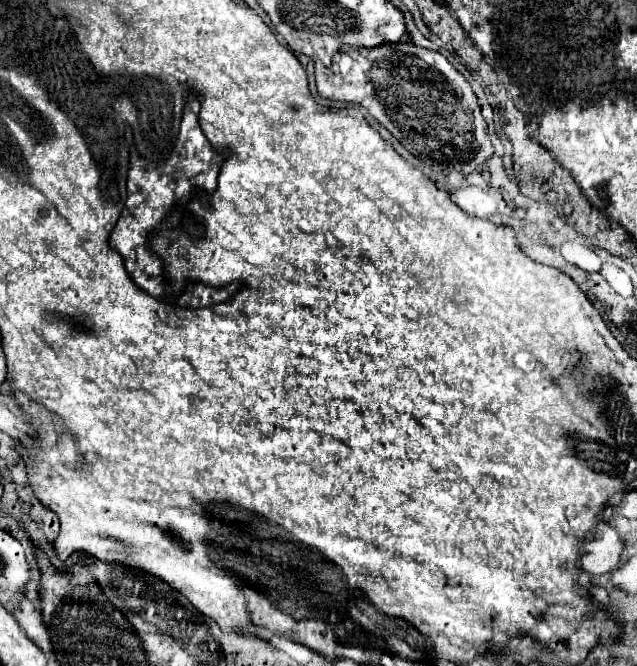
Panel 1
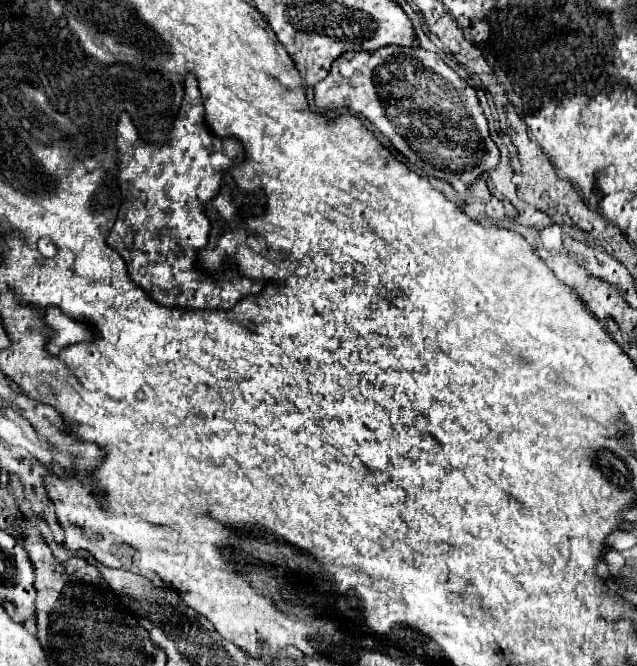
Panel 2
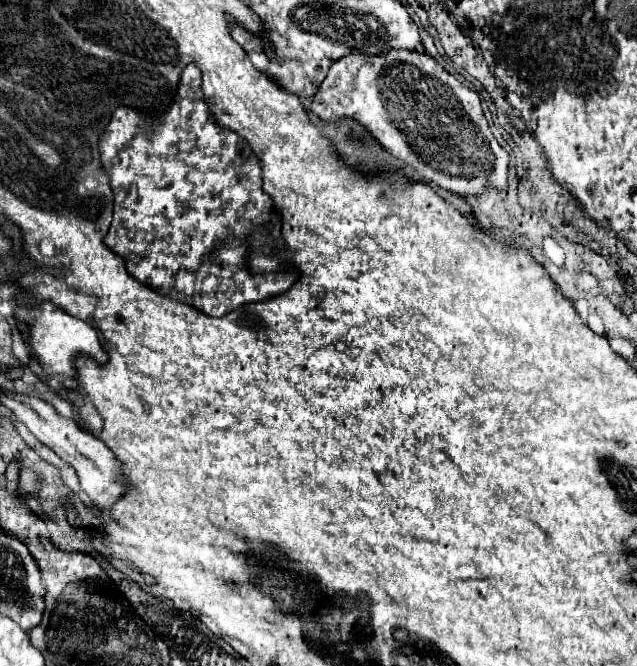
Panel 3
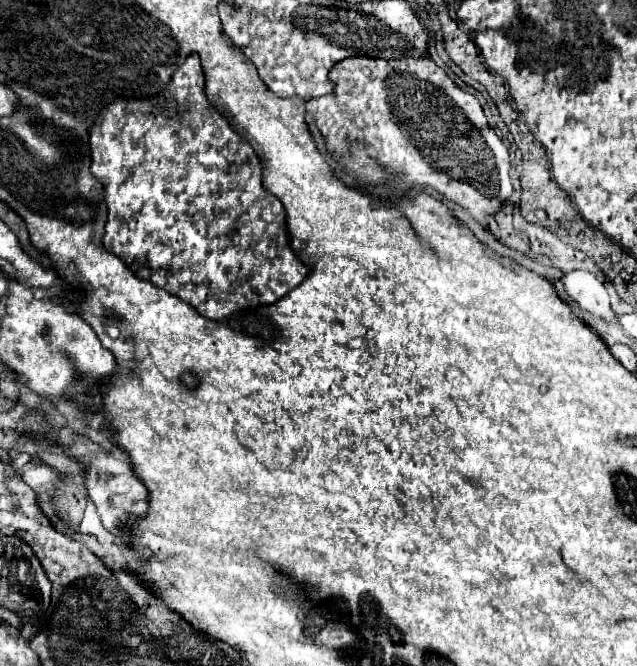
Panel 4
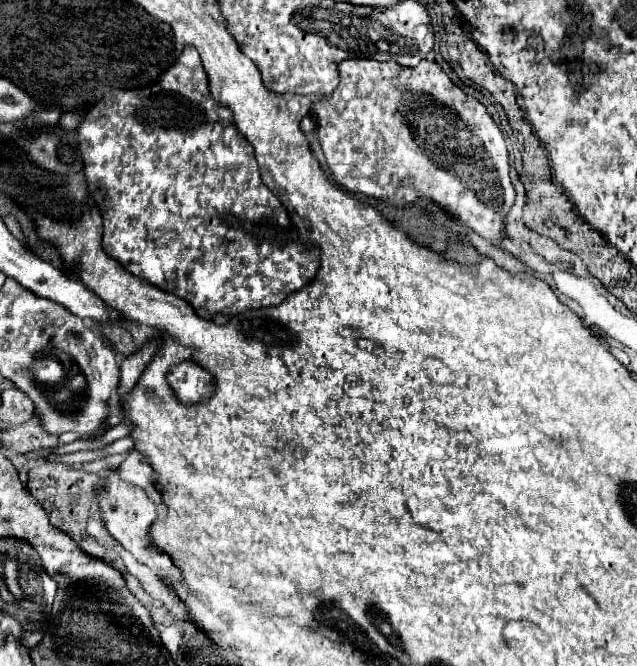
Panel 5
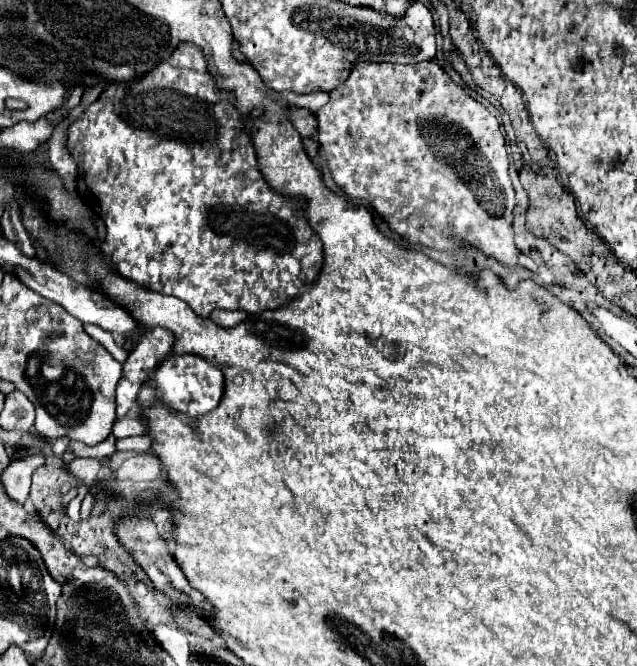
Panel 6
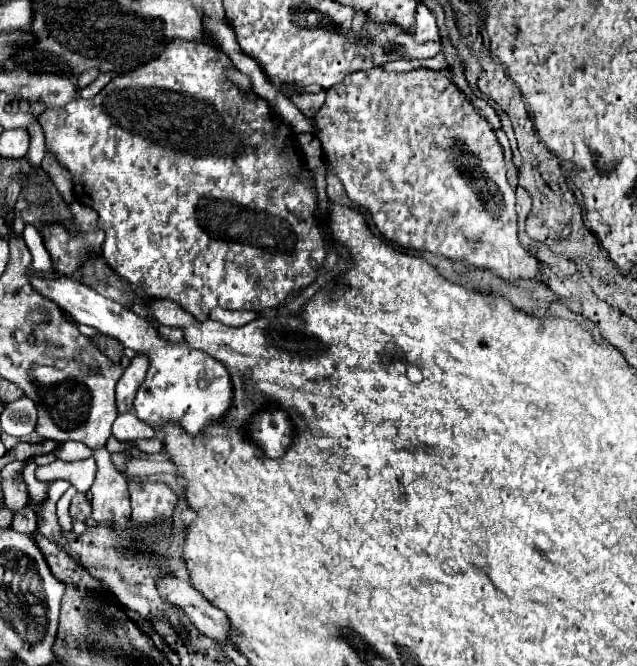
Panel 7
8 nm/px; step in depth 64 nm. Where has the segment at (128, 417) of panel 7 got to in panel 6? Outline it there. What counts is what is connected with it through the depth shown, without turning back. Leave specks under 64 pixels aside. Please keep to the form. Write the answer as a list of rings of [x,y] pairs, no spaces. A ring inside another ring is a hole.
[[[124,416],[124,418],[118,418],[114,422],[114,430],[112,434],[116,438],[126,438],[126,436],[142,436],[142,434],[148,434],[148,428],[144,422],[136,420],[136,418],[130,418],[130,416]]]

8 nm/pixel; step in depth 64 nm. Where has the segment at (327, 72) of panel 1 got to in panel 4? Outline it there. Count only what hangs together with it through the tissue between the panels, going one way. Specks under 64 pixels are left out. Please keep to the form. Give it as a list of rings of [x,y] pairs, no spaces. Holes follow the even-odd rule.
[[[368,56],[348,58],[330,72],[336,84],[332,94],[306,102],[306,112],[316,120],[326,150],[338,158],[344,172],[362,190],[390,188],[406,196],[412,188],[434,188],[446,200],[462,206],[482,228],[488,230],[486,216],[492,216],[512,196],[510,154],[502,138],[488,124],[480,102],[460,90],[432,58],[420,60],[378,60]]]

